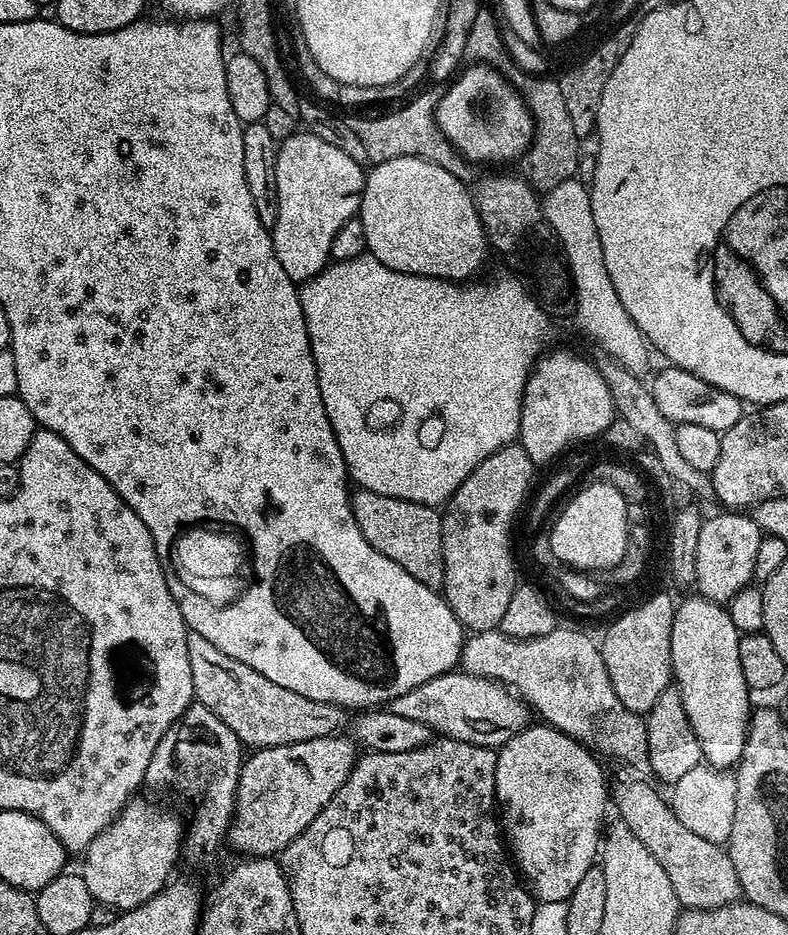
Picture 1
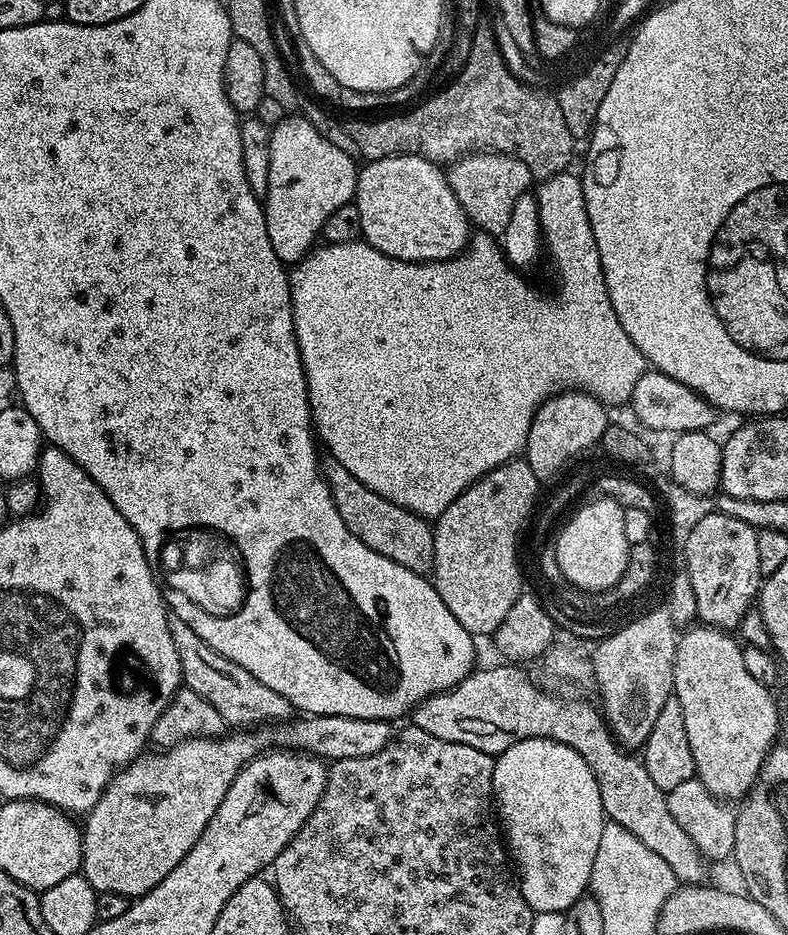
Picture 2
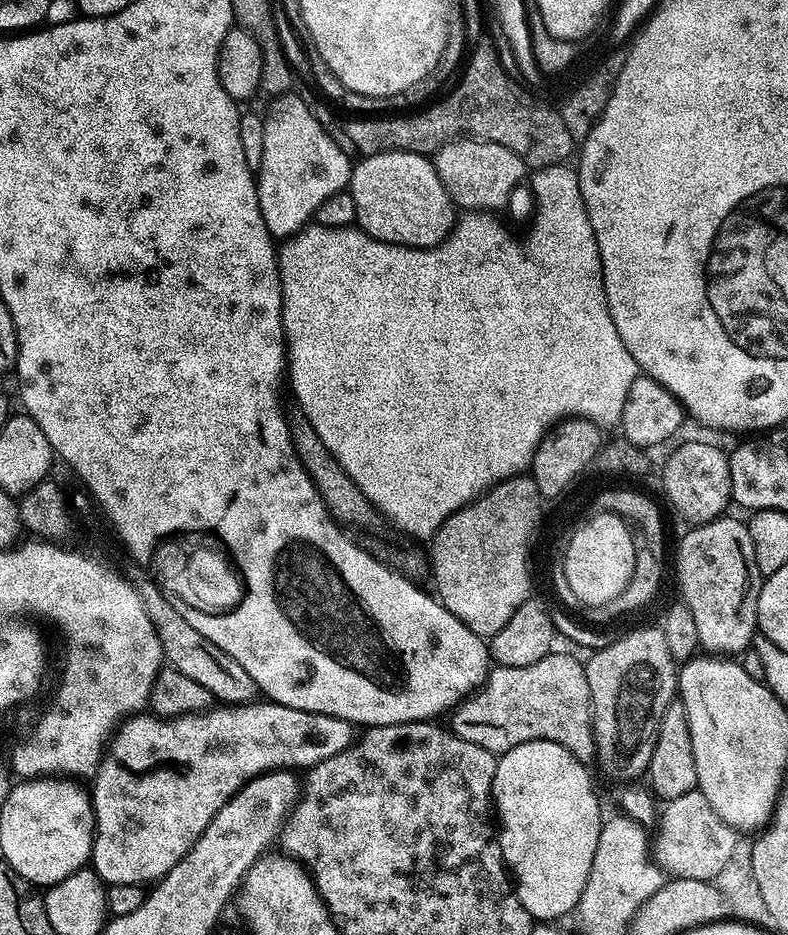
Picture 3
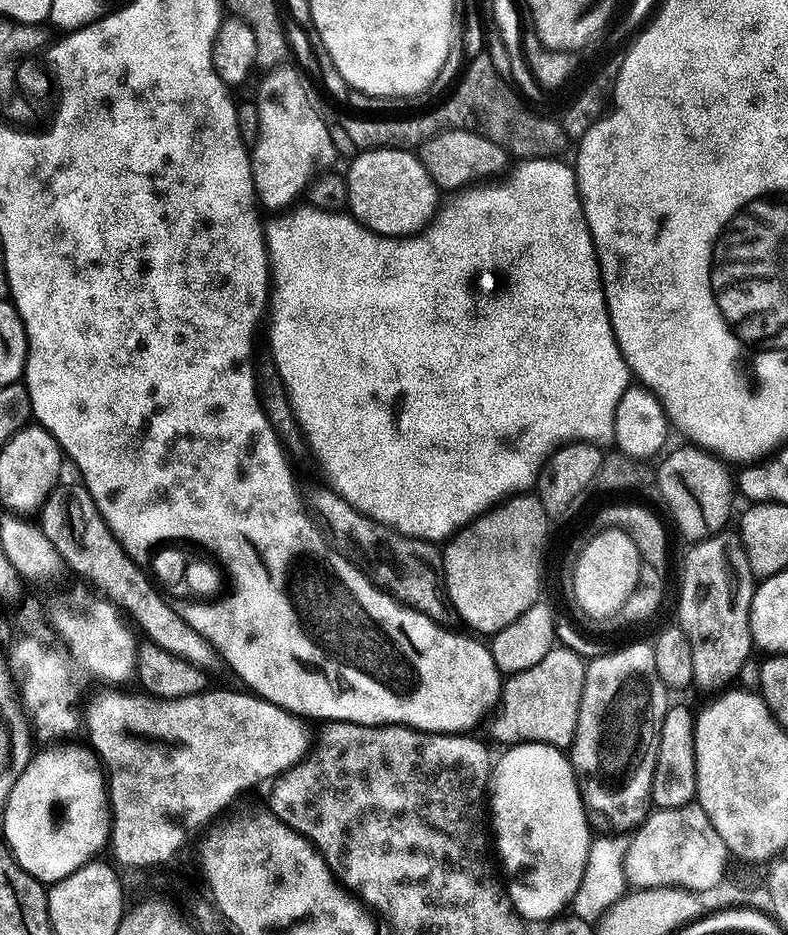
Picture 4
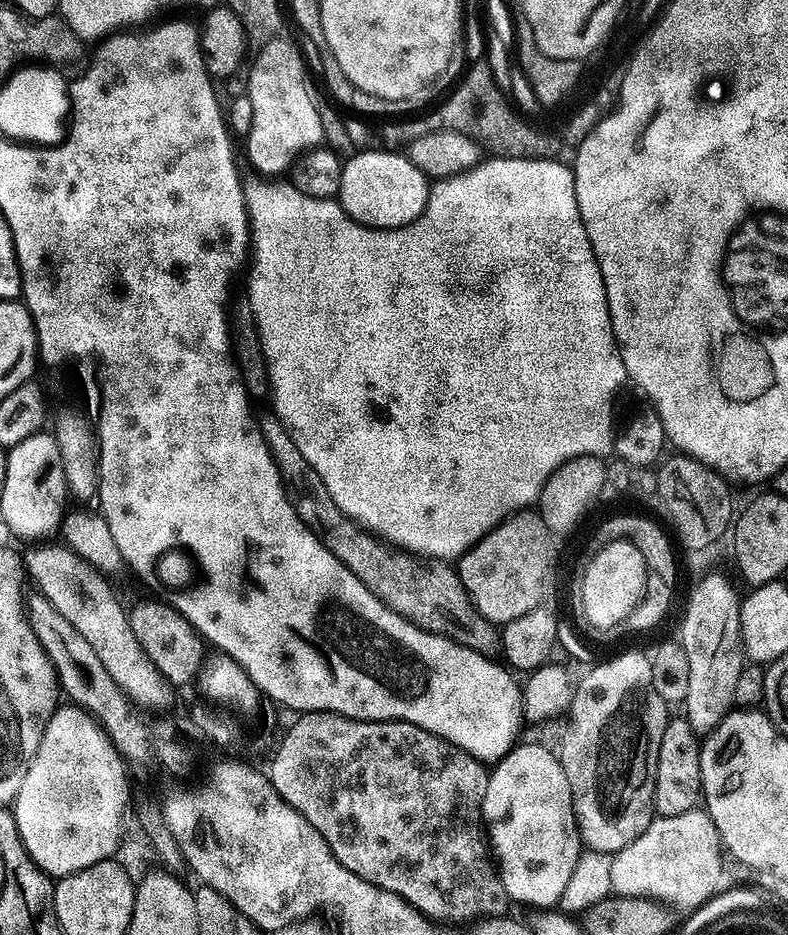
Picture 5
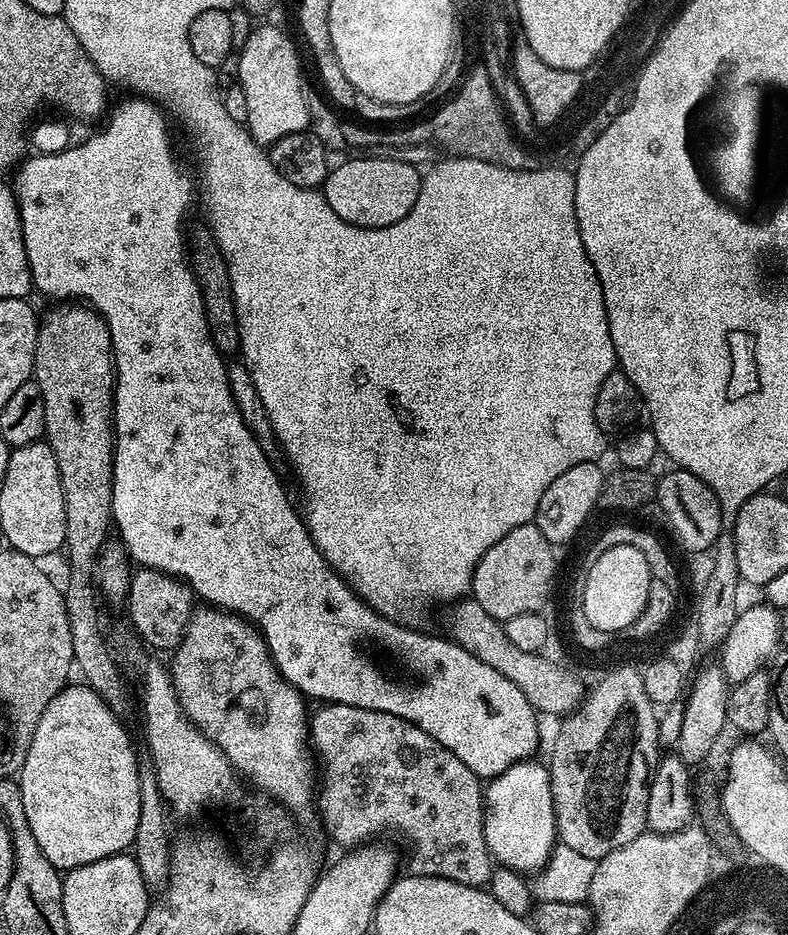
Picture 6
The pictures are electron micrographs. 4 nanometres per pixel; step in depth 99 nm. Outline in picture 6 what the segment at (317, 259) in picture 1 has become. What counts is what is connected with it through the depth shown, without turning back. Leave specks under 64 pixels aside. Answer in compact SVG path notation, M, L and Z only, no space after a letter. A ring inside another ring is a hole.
M272 24L253 27L238 56L238 83L246 94L246 127L256 143L270 146L278 142L278 138L286 138L286 134L305 131L309 127L306 87L300 77L300 56L291 38Z

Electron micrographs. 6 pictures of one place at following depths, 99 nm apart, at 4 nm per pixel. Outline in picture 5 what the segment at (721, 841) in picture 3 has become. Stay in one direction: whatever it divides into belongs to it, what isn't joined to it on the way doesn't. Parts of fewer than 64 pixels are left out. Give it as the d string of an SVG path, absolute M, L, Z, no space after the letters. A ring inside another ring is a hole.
M694 807L686 814L656 816L650 826L646 826L646 830L638 834L634 842L630 842L630 846L612 856L612 892L617 896L641 896L645 900L655 900L673 909L676 907L693 910L721 891L720 879L724 876L724 868L720 865L720 852L722 856L720 835L707 811Z

